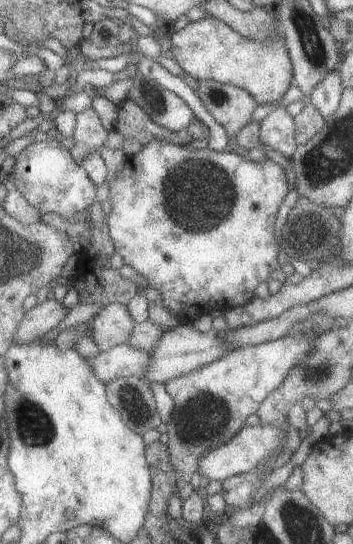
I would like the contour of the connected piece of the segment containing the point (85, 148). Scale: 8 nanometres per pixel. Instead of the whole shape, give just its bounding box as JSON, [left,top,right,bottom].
[69,109,107,163]

